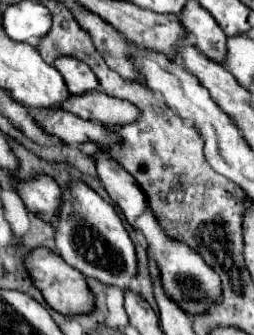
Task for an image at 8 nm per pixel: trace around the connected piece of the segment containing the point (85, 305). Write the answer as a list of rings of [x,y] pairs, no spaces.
[[[35,248],[31,254],[25,256],[25,268],[29,272],[29,278],[33,280],[35,288],[43,294],[45,302],[65,316],[79,316],[93,310],[93,294],[85,284],[85,276],[81,272],[75,272],[71,266],[63,262],[63,258],[49,248]]]

